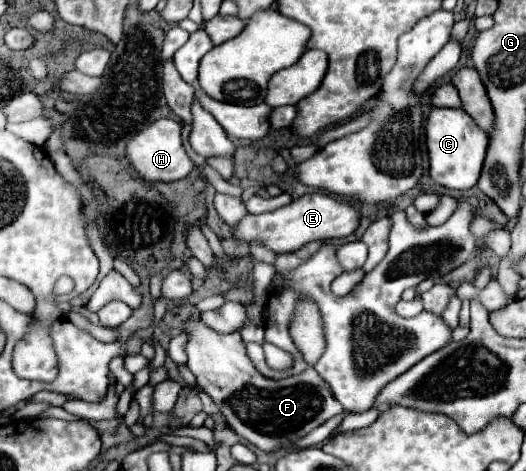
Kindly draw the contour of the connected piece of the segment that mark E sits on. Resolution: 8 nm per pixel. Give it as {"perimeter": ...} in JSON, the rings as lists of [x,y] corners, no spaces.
{"perimeter":[[[312,192],[304,194],[298,200],[292,200],[290,204],[264,212],[264,214],[248,214],[236,228],[234,234],[236,238],[250,242],[250,240],[260,240],[266,248],[272,252],[294,252],[302,248],[304,244],[312,240],[330,240],[330,238],[346,238],[350,236],[360,224],[360,210],[350,206],[344,200],[332,198],[326,192]]]}

